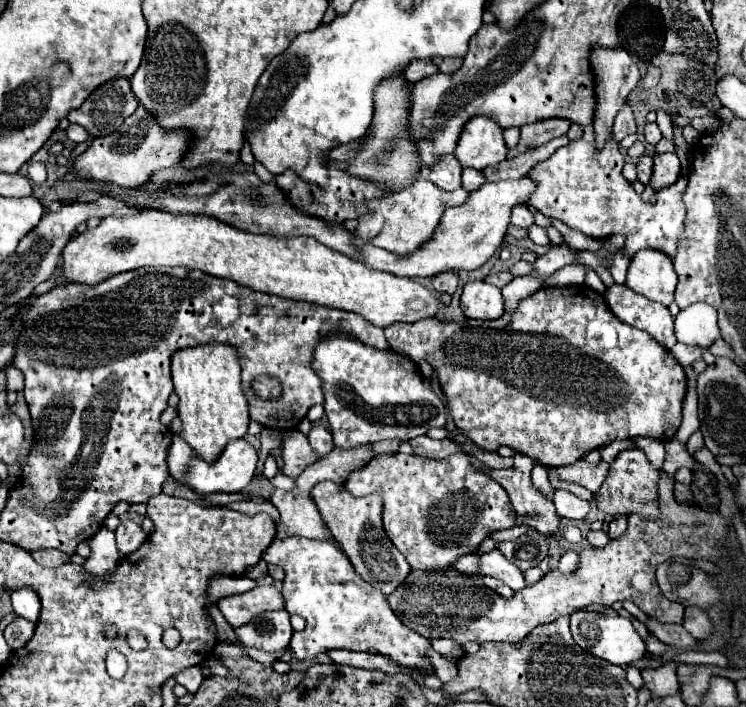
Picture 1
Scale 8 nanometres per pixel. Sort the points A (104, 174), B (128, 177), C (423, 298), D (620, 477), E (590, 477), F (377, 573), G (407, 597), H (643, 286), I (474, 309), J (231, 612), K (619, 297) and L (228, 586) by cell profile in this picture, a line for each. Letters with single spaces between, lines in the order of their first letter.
A B
C
D
E
F
G
H
I
J
K
L

